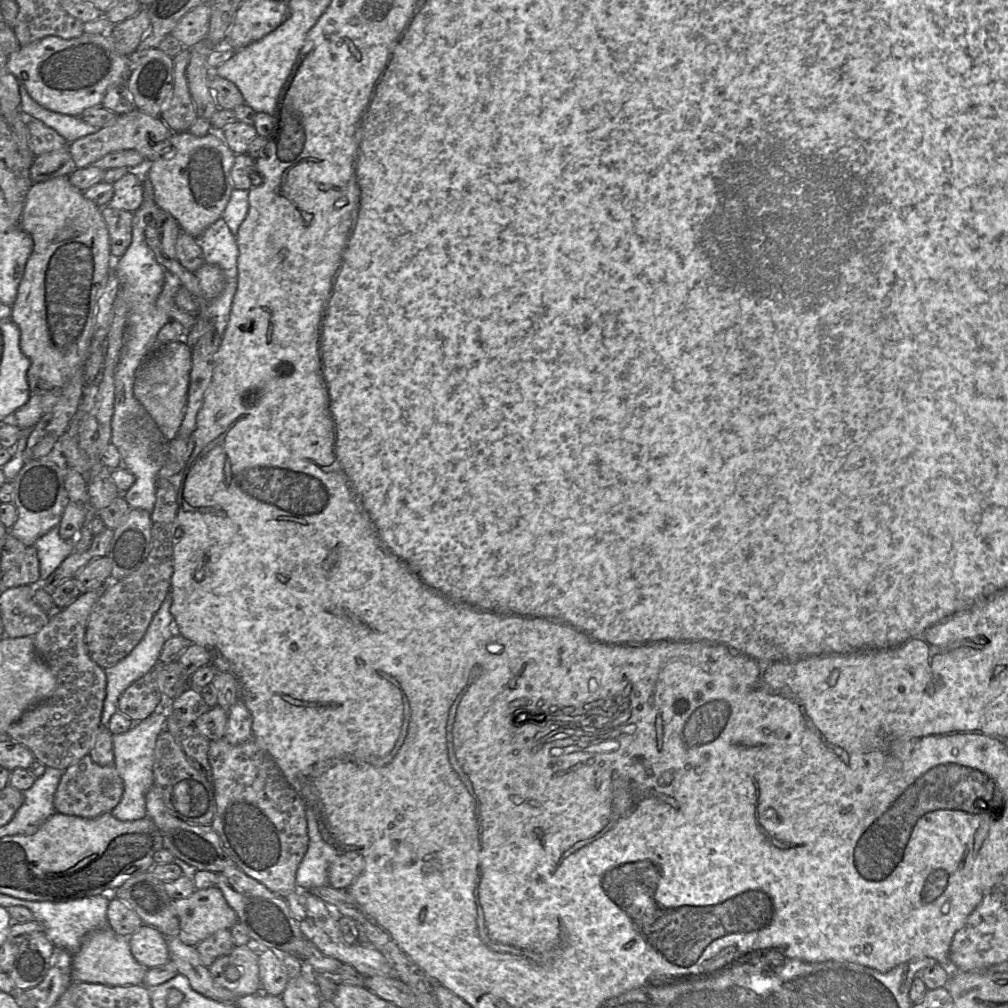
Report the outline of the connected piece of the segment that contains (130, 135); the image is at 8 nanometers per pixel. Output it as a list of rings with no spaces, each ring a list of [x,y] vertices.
[[[137,109],[118,115],[115,122],[109,126],[99,128],[97,132],[83,136],[68,145],[68,150],[76,168],[85,168],[108,153],[135,150],[151,163],[159,158],[172,157],[174,149],[170,138],[173,132],[160,117],[152,117]]]

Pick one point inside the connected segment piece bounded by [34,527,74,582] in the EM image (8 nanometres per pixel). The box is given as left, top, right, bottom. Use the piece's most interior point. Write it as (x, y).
(52, 550)

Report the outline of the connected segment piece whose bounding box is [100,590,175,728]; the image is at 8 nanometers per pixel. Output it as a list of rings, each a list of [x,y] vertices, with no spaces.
[[[169,590],[159,610],[154,615],[146,633],[134,649],[115,665],[104,669],[106,676],[106,695],[101,713],[101,725],[107,728],[111,716],[118,711],[118,700],[121,694],[133,682],[146,675],[159,661],[159,655],[164,643],[175,634],[174,618],[170,612],[173,602],[172,594]]]

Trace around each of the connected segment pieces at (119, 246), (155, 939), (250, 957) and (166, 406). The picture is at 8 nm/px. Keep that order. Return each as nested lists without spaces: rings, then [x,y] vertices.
[[[108,205],[101,207],[100,212],[108,230],[110,254],[118,259],[131,243],[133,212]]]
[[[142,924],[129,937],[129,944],[133,957],[148,969],[169,960],[167,938],[153,926]]]
[[[247,944],[234,946],[208,968],[214,982],[232,991],[237,997],[263,993],[259,978],[259,952]]]
[[[177,340],[155,346],[135,372],[134,396],[167,440],[177,437],[185,414],[190,370],[191,348],[184,341]]]

